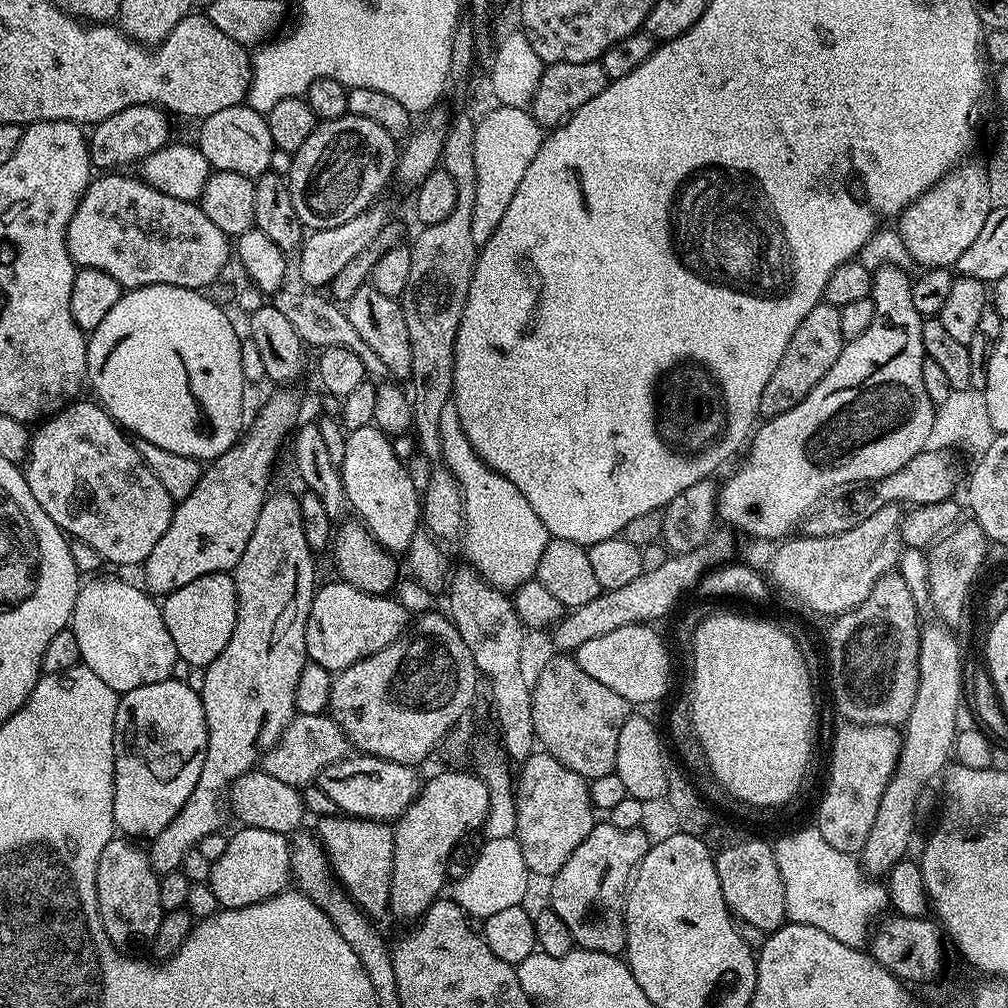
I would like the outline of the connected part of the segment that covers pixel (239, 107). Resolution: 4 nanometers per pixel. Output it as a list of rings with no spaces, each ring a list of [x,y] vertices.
[[[247,103],[226,106],[226,110],[218,110],[218,114],[210,114],[199,121],[200,153],[217,172],[233,172],[253,178],[270,169],[272,157],[272,139],[270,126],[265,113],[249,108]]]

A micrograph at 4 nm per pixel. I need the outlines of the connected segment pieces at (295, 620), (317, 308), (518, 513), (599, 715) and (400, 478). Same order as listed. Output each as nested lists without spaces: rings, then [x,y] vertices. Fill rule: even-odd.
[[[284,492],[278,493],[277,496],[269,495],[264,501],[262,510],[258,510],[258,522],[254,522],[254,534],[250,534],[250,542],[246,542],[246,550],[242,553],[242,558],[236,563],[234,569],[234,579],[236,581],[234,634],[230,634],[230,642],[226,646],[226,650],[222,650],[222,654],[218,654],[218,658],[214,658],[214,662],[203,669],[204,685],[199,685],[198,688],[200,700],[204,704],[206,726],[208,727],[208,749],[206,750],[206,758],[202,762],[202,774],[198,778],[196,788],[190,794],[190,798],[186,798],[186,806],[182,806],[182,810],[178,810],[176,820],[170,822],[170,826],[166,826],[166,830],[162,830],[157,836],[151,837],[149,844],[152,845],[147,845],[146,848],[152,863],[152,869],[158,874],[181,871],[185,854],[199,849],[202,838],[206,838],[206,834],[214,834],[225,827],[223,824],[230,820],[230,808],[226,803],[226,793],[229,791],[232,781],[242,774],[253,771],[261,763],[264,753],[279,742],[281,734],[286,730],[286,726],[292,721],[293,716],[297,715],[295,690],[298,686],[298,680],[302,677],[304,665],[309,663],[308,651],[306,650],[306,622],[310,614],[310,606],[312,605],[312,593],[318,587],[316,564],[312,559],[314,559],[313,550],[306,542],[306,530],[302,530],[302,514],[300,513],[299,499],[295,495],[287,496]]]
[[[290,288],[280,289],[273,295],[272,303],[275,308],[280,310],[287,319],[289,319],[294,330],[298,331],[301,343],[314,346],[316,350],[325,348],[333,348],[334,346],[342,346],[344,349],[354,350],[363,362],[365,373],[376,382],[387,381],[391,375],[387,369],[387,365],[383,364],[382,358],[374,350],[363,342],[355,330],[354,324],[350,322],[347,311],[340,307],[335,301],[329,297],[322,297],[321,293],[312,290],[303,290],[298,292],[290,290]]]
[[[450,402],[442,409],[440,432],[444,465],[454,478],[458,478],[458,486],[464,495],[462,545],[468,555],[467,563],[481,572],[495,588],[515,590],[535,577],[538,562],[542,562],[542,550],[546,550],[550,539],[546,526],[542,526],[542,518],[534,514],[522,490],[495,472],[472,449],[466,430],[462,430],[455,403]]]
[[[552,654],[544,664],[544,669],[537,674],[531,685],[532,689],[532,721],[534,722],[534,736],[539,747],[549,752],[562,766],[574,770],[574,774],[583,776],[585,780],[602,778],[602,774],[616,771],[618,758],[618,730],[622,730],[622,722],[630,715],[630,705],[622,694],[614,694],[610,686],[602,686],[582,666],[578,666],[575,655]]]
[[[367,424],[346,435],[346,454],[338,461],[342,486],[346,490],[349,509],[358,517],[359,523],[368,529],[369,534],[376,539],[388,552],[393,554],[407,553],[412,540],[422,528],[422,492],[412,481],[410,473],[404,469],[402,461],[396,457],[392,449],[393,441],[388,433],[380,428]]]

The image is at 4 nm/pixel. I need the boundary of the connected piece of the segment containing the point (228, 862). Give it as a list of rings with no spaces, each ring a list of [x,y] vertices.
[[[237,827],[236,833],[228,836],[228,845],[222,858],[212,861],[208,875],[210,890],[218,898],[220,908],[241,908],[269,900],[289,887],[292,867],[290,866],[290,840],[285,833],[261,828]]]

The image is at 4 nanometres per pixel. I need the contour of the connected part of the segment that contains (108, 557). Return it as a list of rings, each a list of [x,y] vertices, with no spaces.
[[[77,399],[56,415],[48,417],[32,432],[32,444],[28,448],[26,467],[23,469],[30,494],[34,494],[38,506],[46,510],[48,517],[60,527],[61,532],[73,541],[89,543],[109,565],[143,565],[150,550],[158,546],[158,538],[166,534],[166,526],[170,526],[174,501],[170,494],[166,494],[162,482],[150,474],[135,443],[112,419],[110,413],[100,407],[99,403],[84,399]]]

